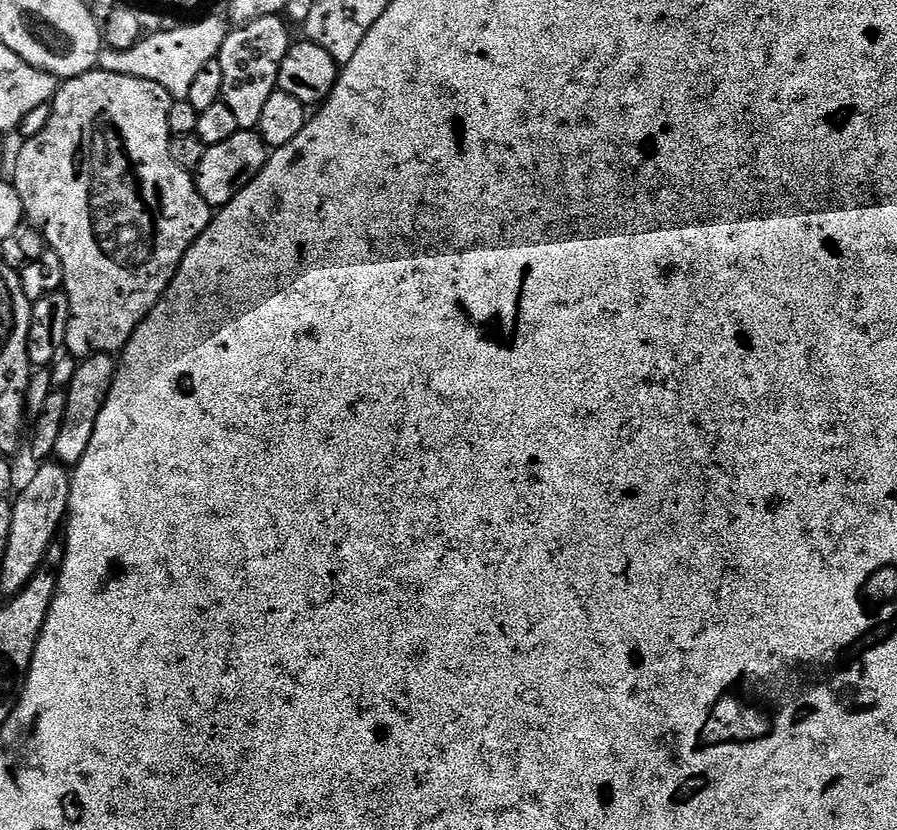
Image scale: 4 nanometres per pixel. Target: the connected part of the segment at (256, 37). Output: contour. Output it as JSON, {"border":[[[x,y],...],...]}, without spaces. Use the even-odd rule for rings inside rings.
{"border":[[[283,15],[254,18],[233,27],[222,42],[218,57],[222,66],[222,102],[230,106],[241,130],[259,129],[266,101],[278,90],[282,58],[286,58],[294,43],[293,37],[288,37],[287,27],[289,25]]]}

